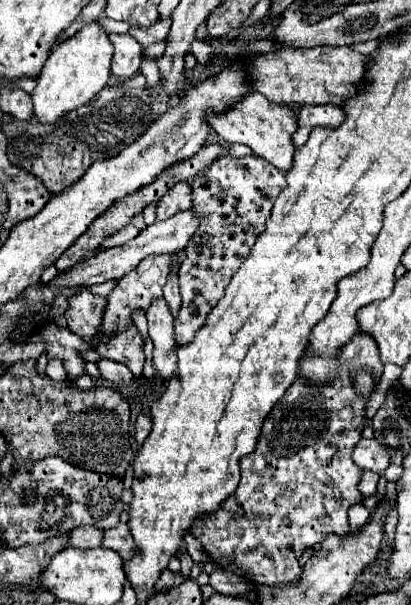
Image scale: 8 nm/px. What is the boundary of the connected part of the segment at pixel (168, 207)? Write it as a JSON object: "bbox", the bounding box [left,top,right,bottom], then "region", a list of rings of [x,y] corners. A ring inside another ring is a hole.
{"bbox":[156,181,192,221],"region":[[[182,181],[176,183],[160,201],[158,201],[158,209],[156,209],[156,217],[158,221],[166,221],[170,217],[174,217],[180,211],[186,211],[192,207],[192,189],[190,183]]]}

